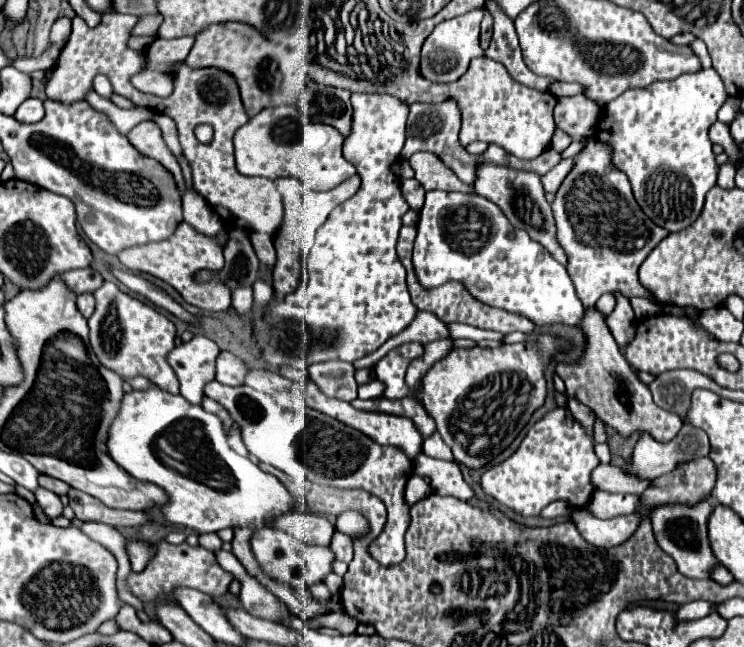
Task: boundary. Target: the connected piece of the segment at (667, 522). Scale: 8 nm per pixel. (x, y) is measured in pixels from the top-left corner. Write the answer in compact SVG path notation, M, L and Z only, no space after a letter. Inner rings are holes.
M706 498L702 502L698 502L696 506L660 506L654 508L650 518L652 518L652 526L654 526L654 536L658 540L658 544L666 550L669 556L674 558L680 574L690 576L690 578L710 578L714 566L718 566L716 556L712 552L710 546L710 538L708 538L708 518L714 510L718 502L714 498Z

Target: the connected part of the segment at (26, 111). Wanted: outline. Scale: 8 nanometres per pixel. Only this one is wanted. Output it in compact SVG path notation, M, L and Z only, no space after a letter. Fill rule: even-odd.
M26 98L26 100L18 106L14 118L16 118L18 122L26 122L26 124L32 124L32 122L42 120L42 118L44 118L44 104L42 104L42 100L40 100L40 98Z

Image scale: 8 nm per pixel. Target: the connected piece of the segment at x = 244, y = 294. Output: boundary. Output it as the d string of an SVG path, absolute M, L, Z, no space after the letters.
M238 288L232 292L232 308L240 316L248 316L252 310L252 288Z

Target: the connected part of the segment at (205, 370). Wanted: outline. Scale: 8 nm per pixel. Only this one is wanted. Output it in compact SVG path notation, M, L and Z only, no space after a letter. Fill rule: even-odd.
M194 336L168 354L168 362L180 380L180 394L188 398L188 402L200 404L206 382L212 382L216 376L214 366L218 352L218 346L210 338Z

